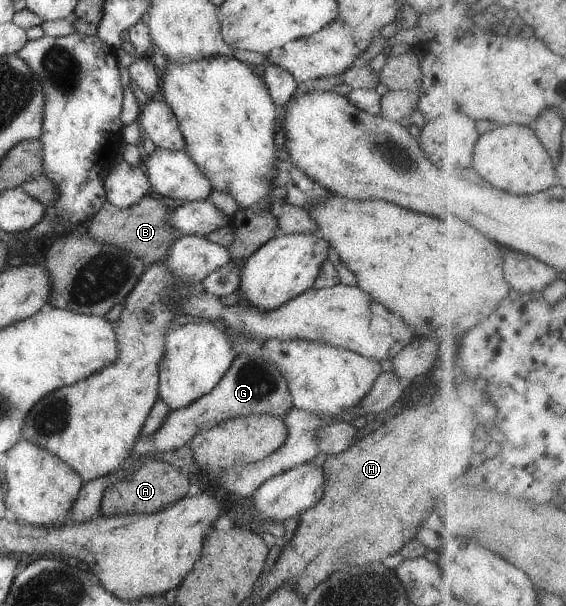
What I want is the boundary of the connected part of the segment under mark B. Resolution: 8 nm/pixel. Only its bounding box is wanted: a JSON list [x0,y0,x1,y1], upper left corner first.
[87,195,182,266]

